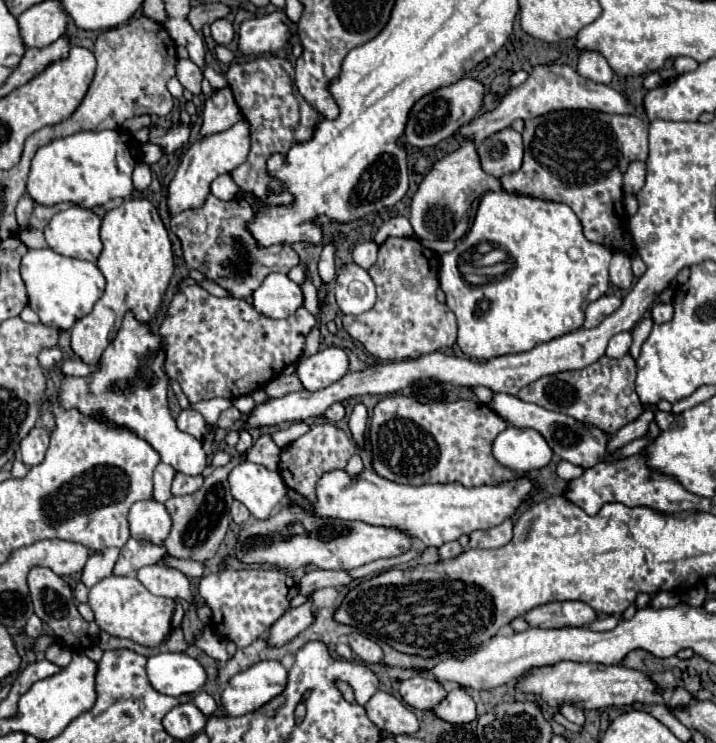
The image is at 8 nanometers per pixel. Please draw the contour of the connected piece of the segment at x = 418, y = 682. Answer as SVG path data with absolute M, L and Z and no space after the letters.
M421 673L401 681L399 693L403 701L413 709L433 709L447 695L445 687L437 679L423 677Z

